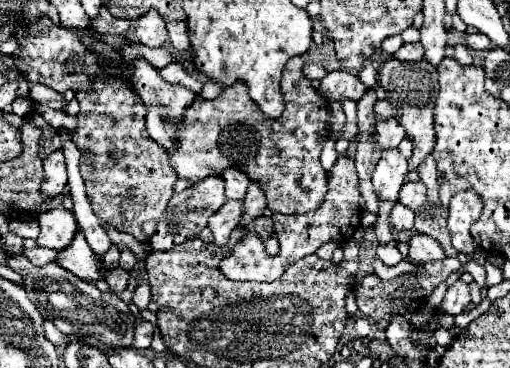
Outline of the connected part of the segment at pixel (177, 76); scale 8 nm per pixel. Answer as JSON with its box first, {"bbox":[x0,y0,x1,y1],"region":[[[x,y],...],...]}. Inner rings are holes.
{"bbox":[160,63,202,93],"region":[[[170,63],[168,67],[160,69],[160,77],[166,79],[168,83],[172,83],[172,85],[188,87],[194,93],[198,93],[202,89],[202,83],[192,73],[188,73],[188,69],[184,69],[180,63]]]}

